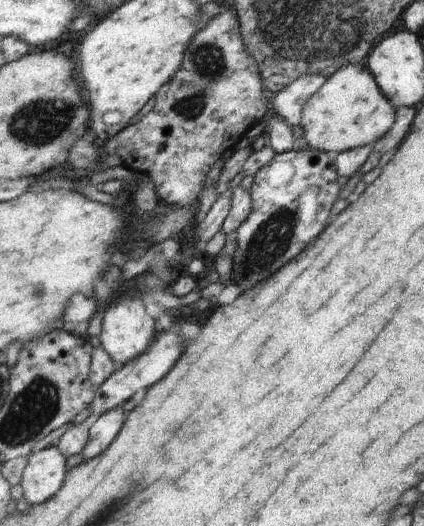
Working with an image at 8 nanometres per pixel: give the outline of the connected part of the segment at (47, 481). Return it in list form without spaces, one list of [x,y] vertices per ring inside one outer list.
[[[58,446],[40,449],[31,455],[23,474],[21,488],[32,504],[50,500],[67,477],[66,457]]]

